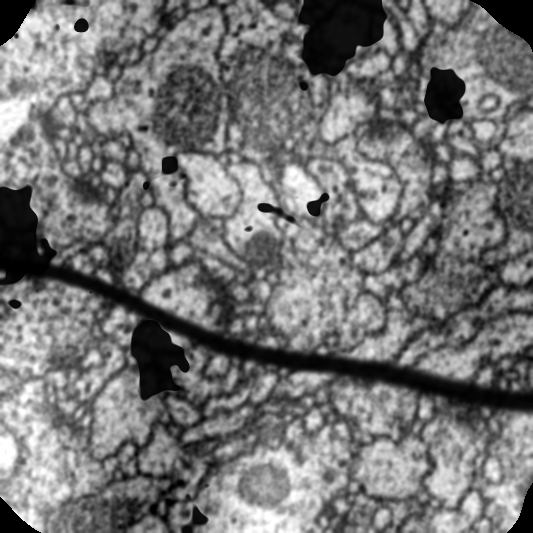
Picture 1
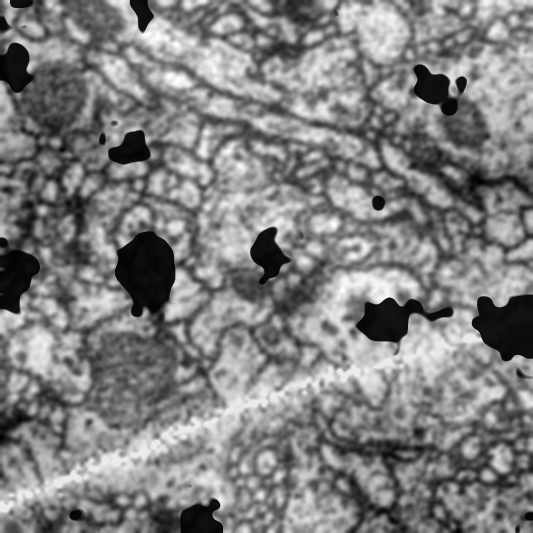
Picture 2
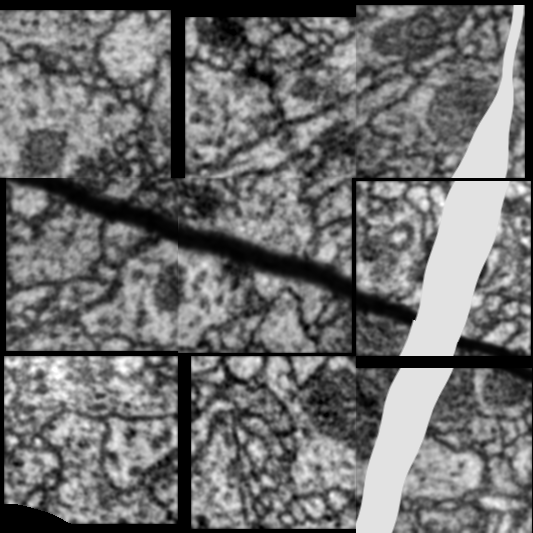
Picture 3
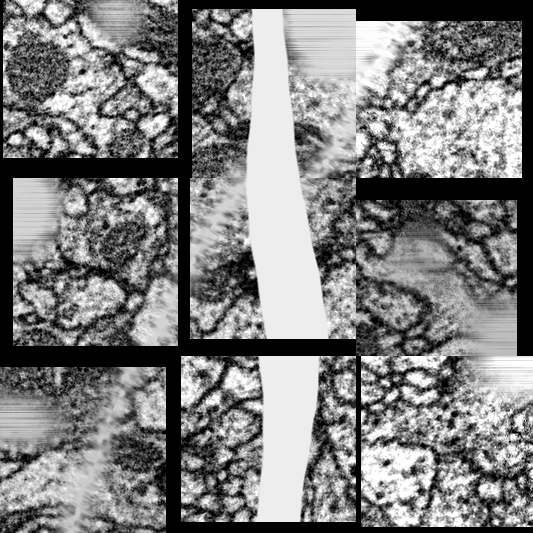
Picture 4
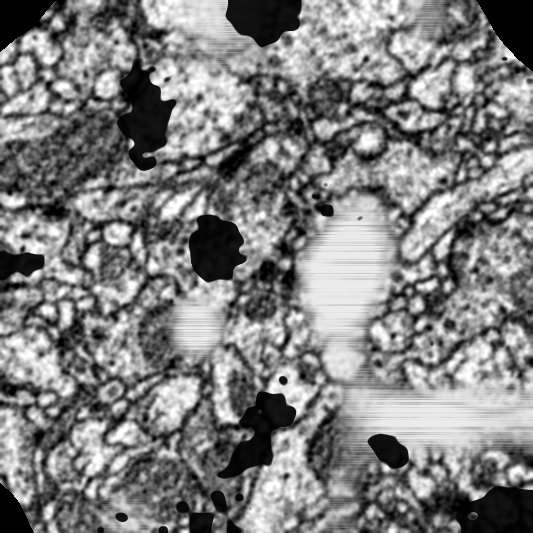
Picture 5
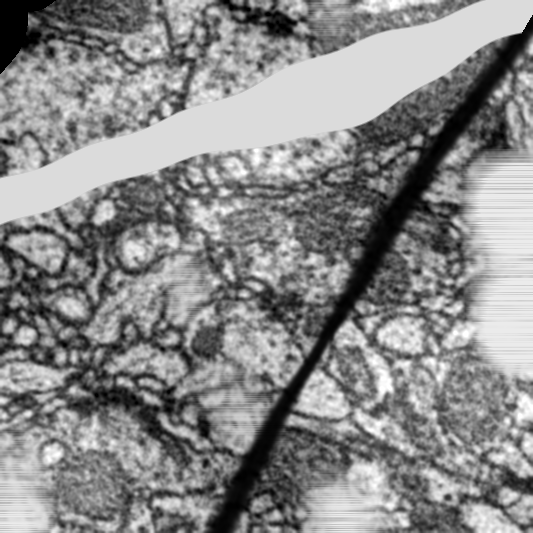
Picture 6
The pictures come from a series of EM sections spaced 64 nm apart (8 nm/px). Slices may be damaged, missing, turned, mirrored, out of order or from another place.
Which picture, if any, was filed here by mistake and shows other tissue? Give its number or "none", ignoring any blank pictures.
none

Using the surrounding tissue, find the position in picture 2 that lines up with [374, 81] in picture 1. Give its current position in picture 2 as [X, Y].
[54, 294]

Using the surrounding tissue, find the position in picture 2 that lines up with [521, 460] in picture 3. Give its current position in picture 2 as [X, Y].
[47, 457]

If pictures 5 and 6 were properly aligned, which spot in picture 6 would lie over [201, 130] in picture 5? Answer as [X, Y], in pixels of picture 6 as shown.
[278, 160]

